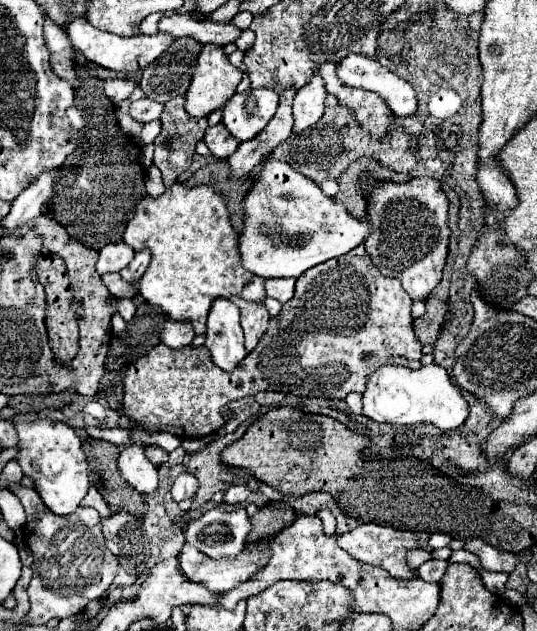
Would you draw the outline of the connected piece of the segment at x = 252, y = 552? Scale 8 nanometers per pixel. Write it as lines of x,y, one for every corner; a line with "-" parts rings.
257,541
253,545
247,545
247,549
243,549
237,557
223,557
217,561
211,561
199,549
193,549
193,545
185,543
185,549
179,555
179,565
181,565
181,569
189,581
201,583
209,591
227,591
227,589
235,589
237,585
249,581
263,565
269,563
269,557
271,557
271,553
269,553
265,541

